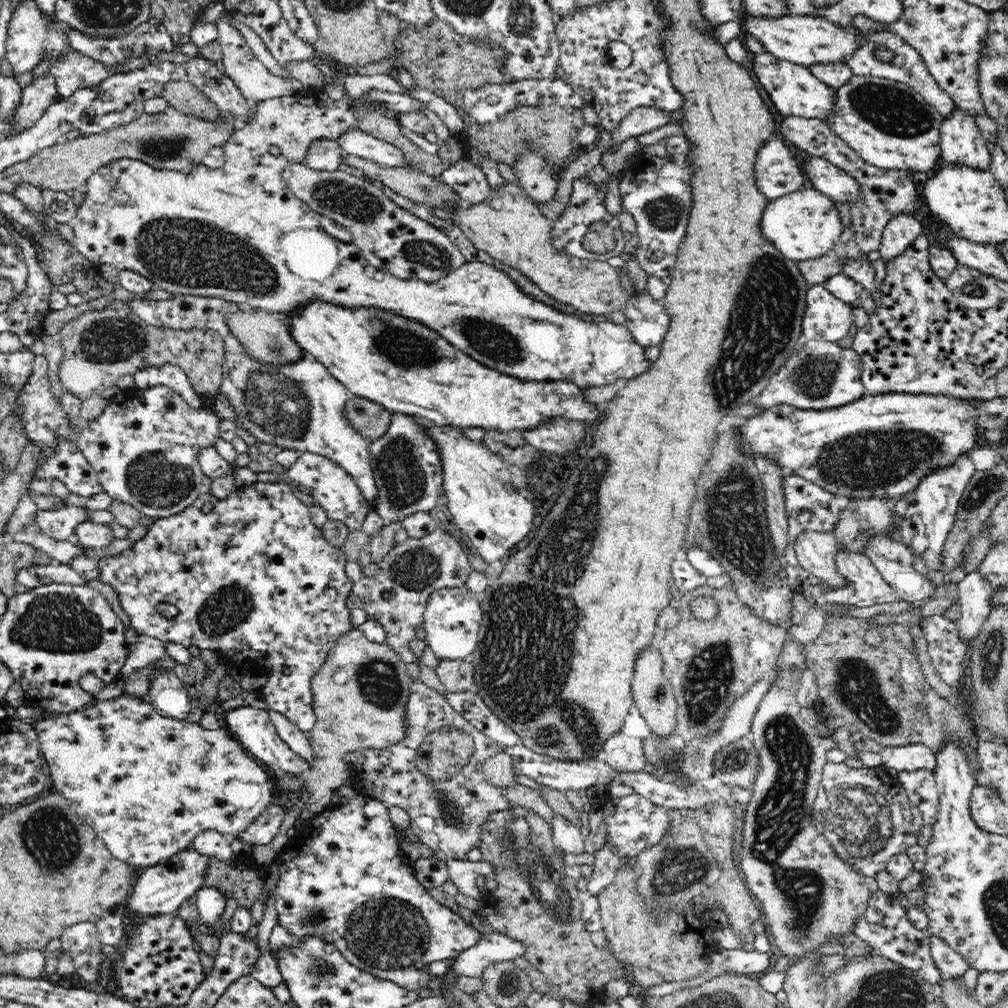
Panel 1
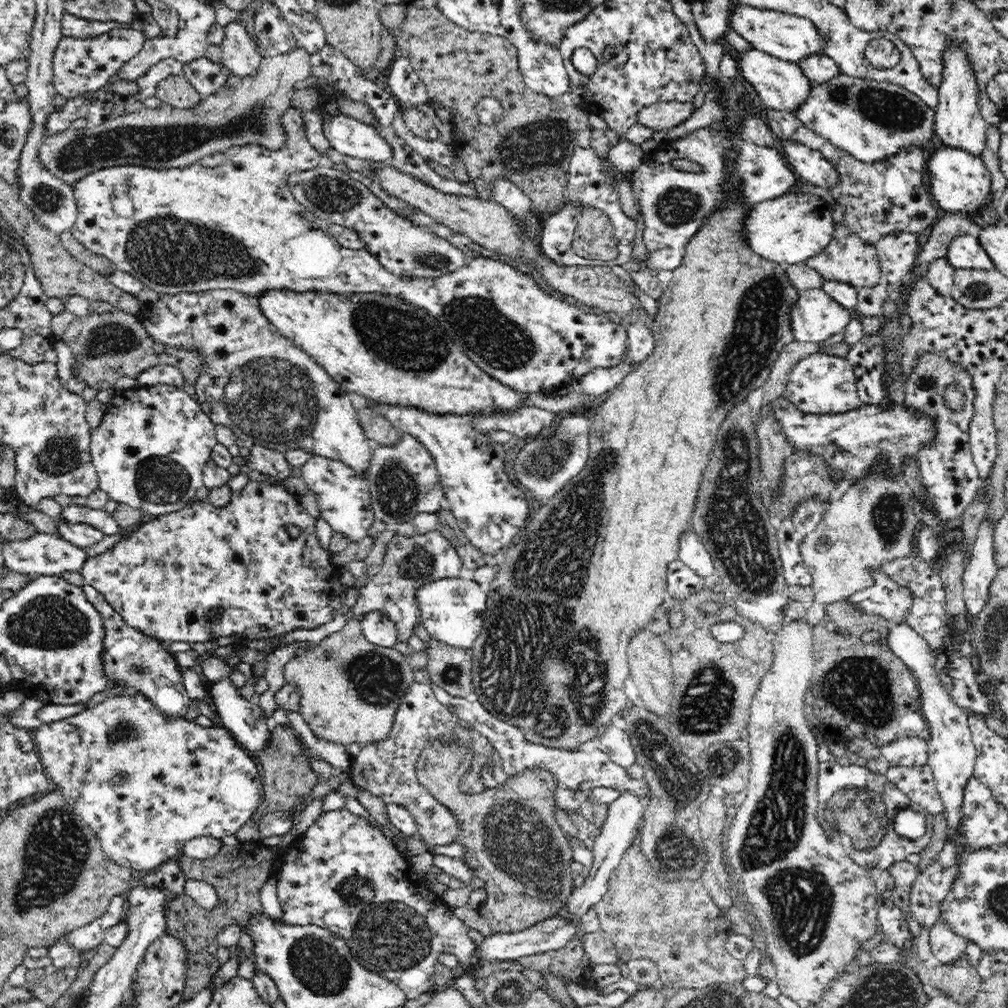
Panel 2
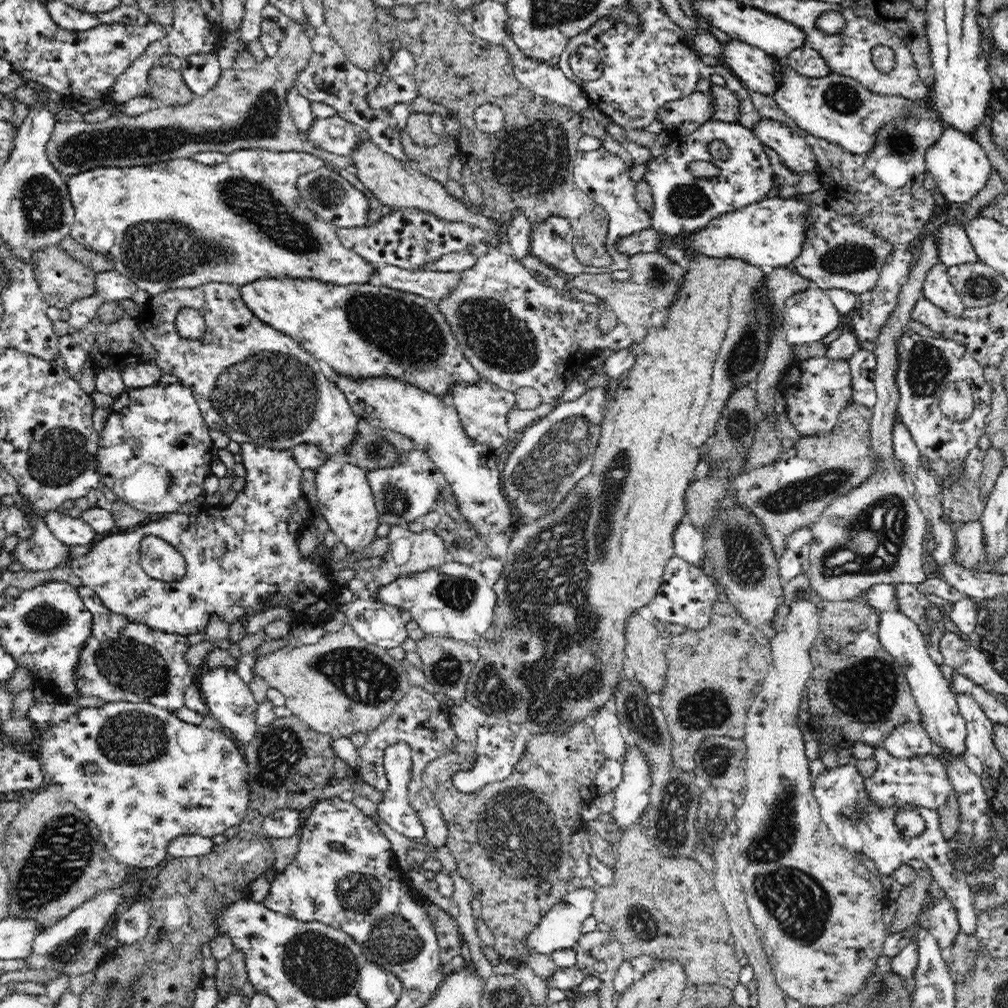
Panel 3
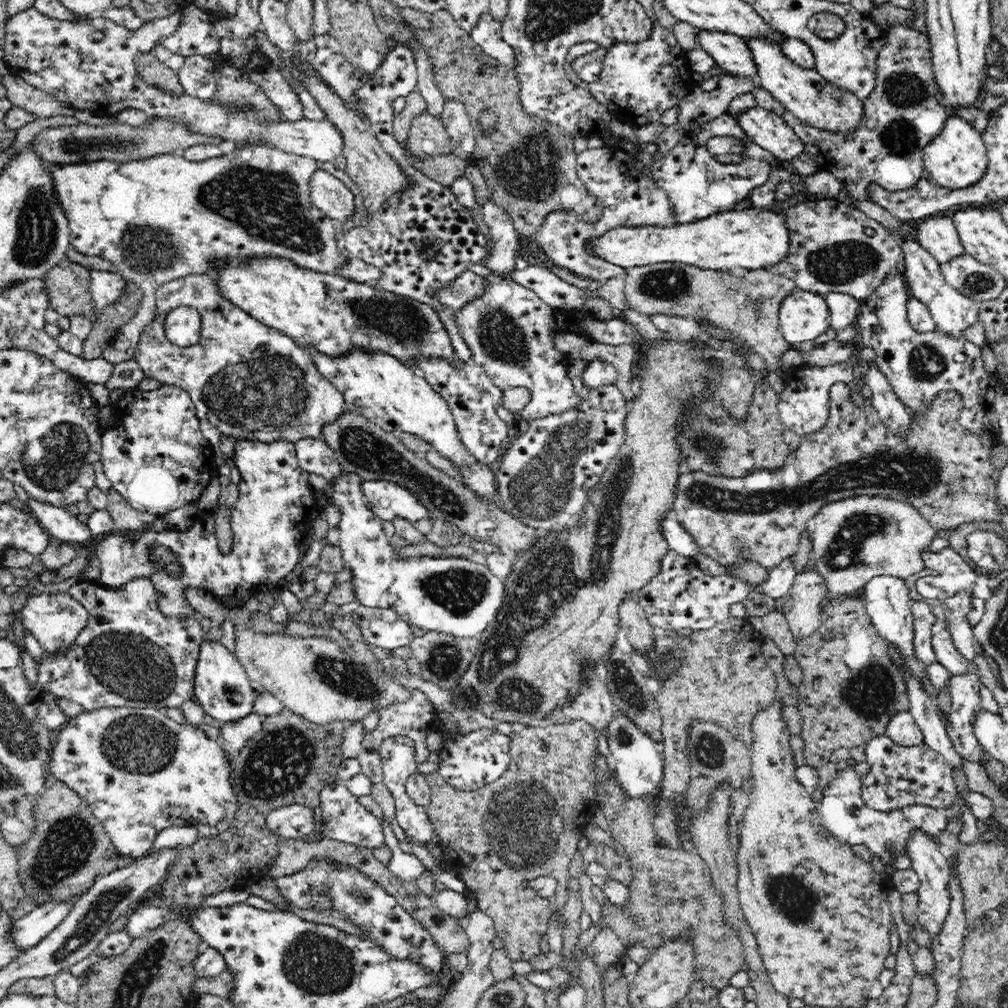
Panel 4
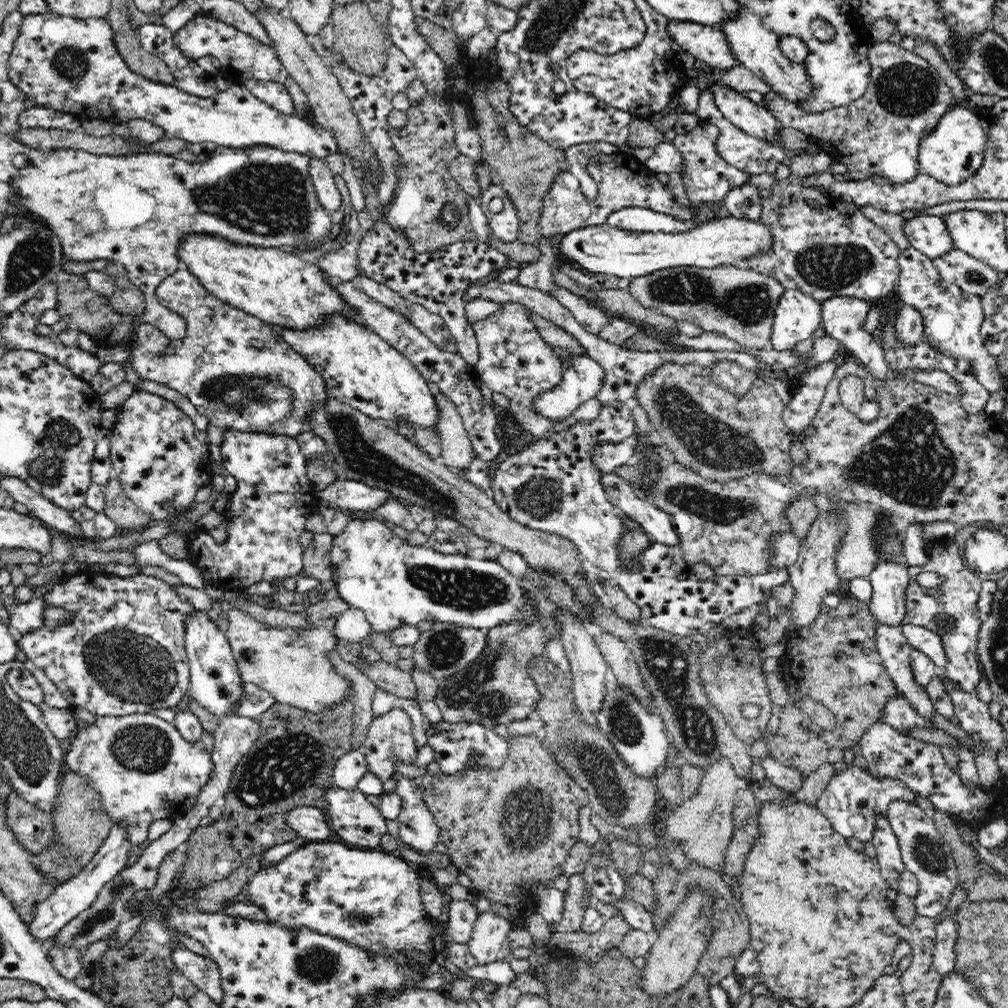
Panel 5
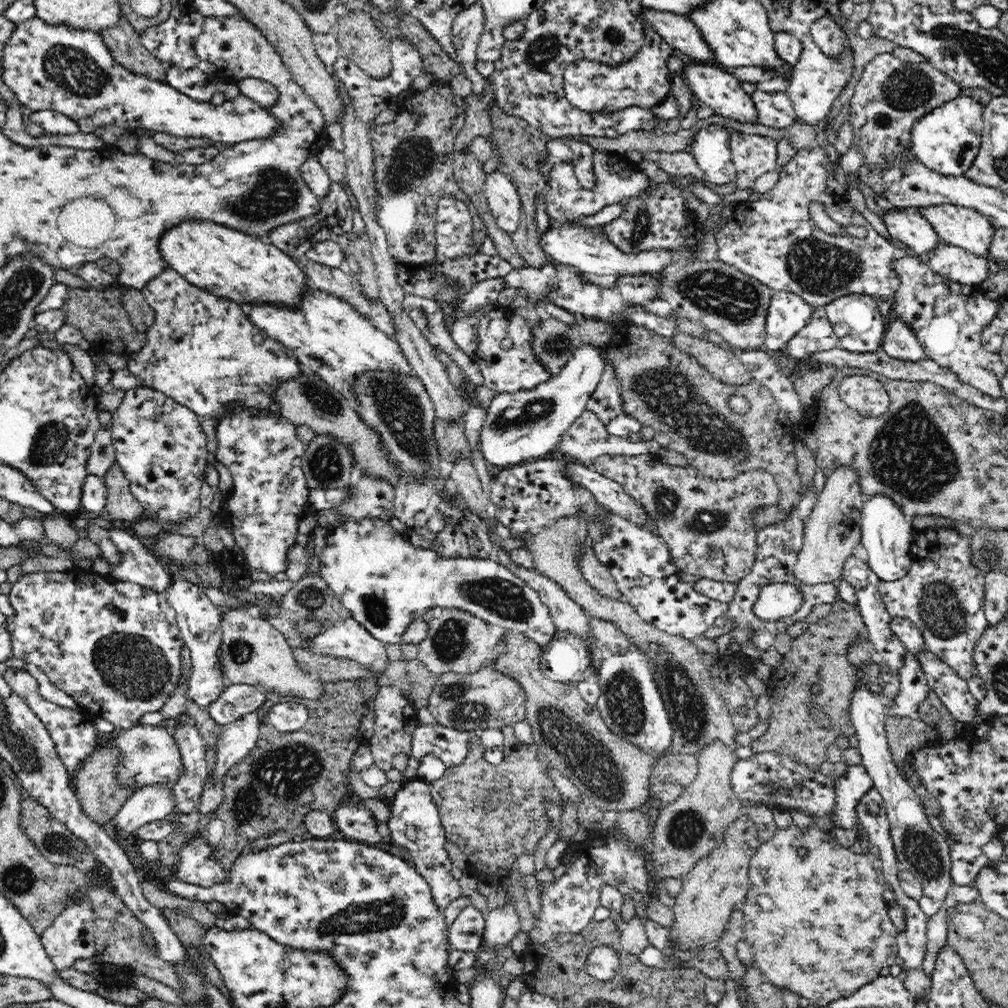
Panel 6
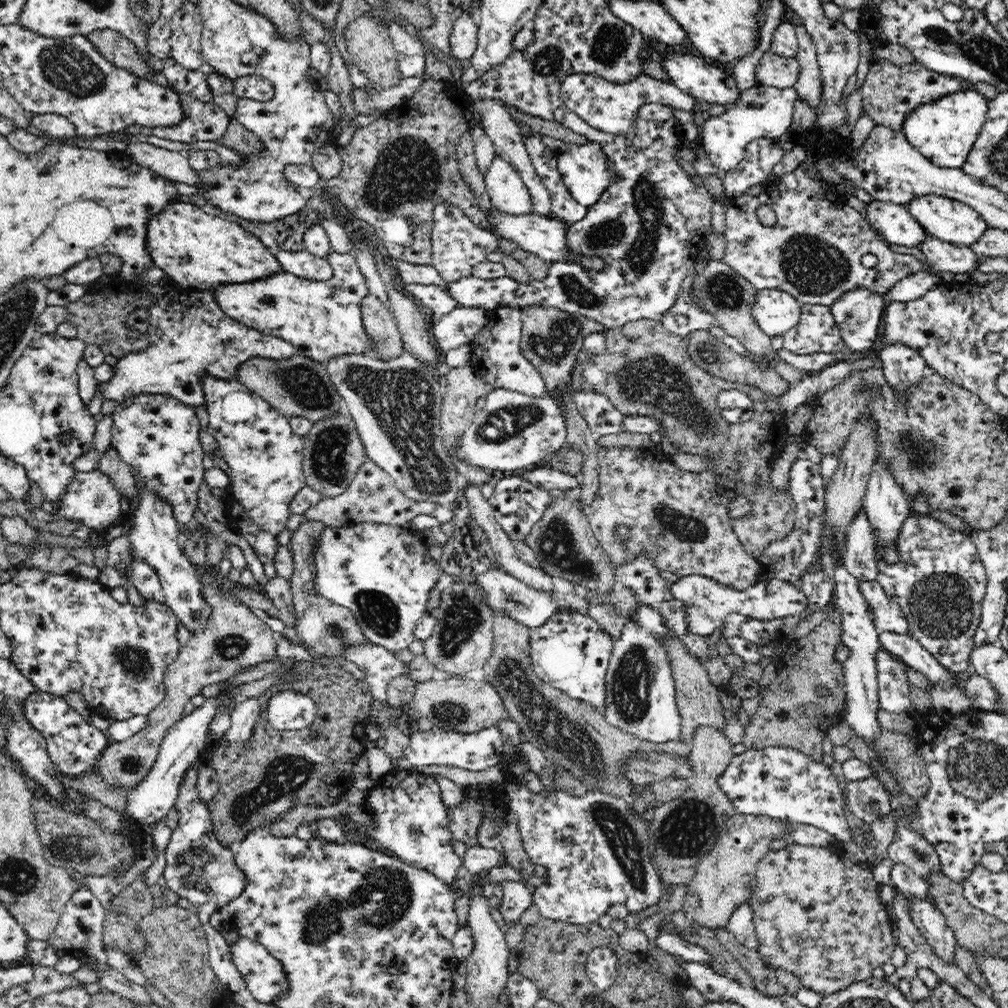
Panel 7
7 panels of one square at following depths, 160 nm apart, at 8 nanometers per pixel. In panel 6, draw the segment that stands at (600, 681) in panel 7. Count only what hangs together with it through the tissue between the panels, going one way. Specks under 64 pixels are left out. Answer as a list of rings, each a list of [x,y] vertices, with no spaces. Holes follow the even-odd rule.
[[[560,631],[543,650],[541,666],[550,680],[563,684],[588,680],[592,672],[582,639]]]

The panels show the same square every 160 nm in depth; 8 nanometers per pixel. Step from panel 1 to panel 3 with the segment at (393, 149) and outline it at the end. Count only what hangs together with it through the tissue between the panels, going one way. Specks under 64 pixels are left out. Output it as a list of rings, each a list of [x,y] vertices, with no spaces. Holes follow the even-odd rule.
[[[340,115],[328,116],[317,118],[314,121],[313,127],[308,134],[308,137],[312,142],[320,148],[327,150],[328,152],[336,153],[342,156],[352,156],[353,152],[366,141],[371,142],[369,134],[358,125],[350,122],[346,118],[342,118]]]

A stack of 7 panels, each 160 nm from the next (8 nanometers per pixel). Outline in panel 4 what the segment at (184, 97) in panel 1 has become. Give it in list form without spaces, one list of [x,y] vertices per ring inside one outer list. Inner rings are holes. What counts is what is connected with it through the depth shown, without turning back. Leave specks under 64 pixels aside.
[[[153,51],[144,53],[136,63],[137,74],[150,87],[156,87],[170,97],[186,95],[184,87],[179,81],[177,72],[158,60]]]

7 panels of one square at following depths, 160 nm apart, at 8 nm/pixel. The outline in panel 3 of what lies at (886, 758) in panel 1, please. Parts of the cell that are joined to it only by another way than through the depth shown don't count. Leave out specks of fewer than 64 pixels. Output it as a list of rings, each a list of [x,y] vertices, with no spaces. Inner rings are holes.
[[[922,724],[901,725],[885,737],[879,746],[897,760],[916,760],[934,752],[930,737]]]

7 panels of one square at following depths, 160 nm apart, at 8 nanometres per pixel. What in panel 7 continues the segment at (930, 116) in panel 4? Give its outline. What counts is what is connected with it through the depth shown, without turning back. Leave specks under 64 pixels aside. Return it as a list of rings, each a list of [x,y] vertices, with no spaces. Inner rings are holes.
[[[876,58],[870,64],[861,86],[861,101],[864,112],[868,112],[876,124],[902,130],[905,118],[918,105],[930,104],[940,97],[958,92],[960,88],[962,86],[956,78],[934,72],[918,62],[898,66],[891,61]]]

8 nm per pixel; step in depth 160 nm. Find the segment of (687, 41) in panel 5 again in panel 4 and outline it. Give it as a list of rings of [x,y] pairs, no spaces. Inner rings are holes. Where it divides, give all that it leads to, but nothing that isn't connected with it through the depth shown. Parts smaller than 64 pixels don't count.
[[[706,31],[699,44],[713,57],[718,66],[734,77],[750,79],[760,86],[760,74],[753,50],[743,38],[734,34]]]

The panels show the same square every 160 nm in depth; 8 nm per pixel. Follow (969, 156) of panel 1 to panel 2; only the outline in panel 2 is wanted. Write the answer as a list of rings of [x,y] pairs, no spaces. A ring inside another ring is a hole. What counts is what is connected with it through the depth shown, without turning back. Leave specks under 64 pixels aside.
[[[950,47],[945,54],[945,79],[937,86],[940,96],[935,106],[935,133],[942,140],[941,147],[962,150],[981,158],[986,146],[986,128],[988,123],[978,111],[978,91],[972,77],[972,69],[964,59],[964,53],[956,47]]]

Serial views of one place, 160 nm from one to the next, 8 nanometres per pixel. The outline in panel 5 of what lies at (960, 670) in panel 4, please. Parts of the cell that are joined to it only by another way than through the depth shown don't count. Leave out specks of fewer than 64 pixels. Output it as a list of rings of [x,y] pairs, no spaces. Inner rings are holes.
[[[905,624],[901,631],[908,639],[908,642],[930,656],[930,658],[937,664],[938,669],[943,671],[945,666],[949,663],[947,652],[945,651],[942,637],[936,634],[933,630],[923,626],[914,626]]]

